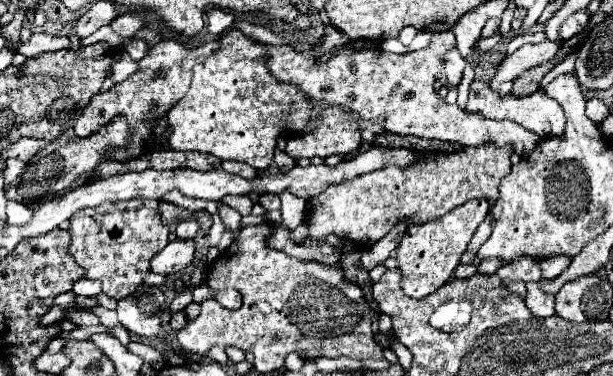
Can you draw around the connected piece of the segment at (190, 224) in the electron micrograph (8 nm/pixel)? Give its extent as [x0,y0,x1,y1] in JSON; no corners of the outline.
[175,219,199,239]

